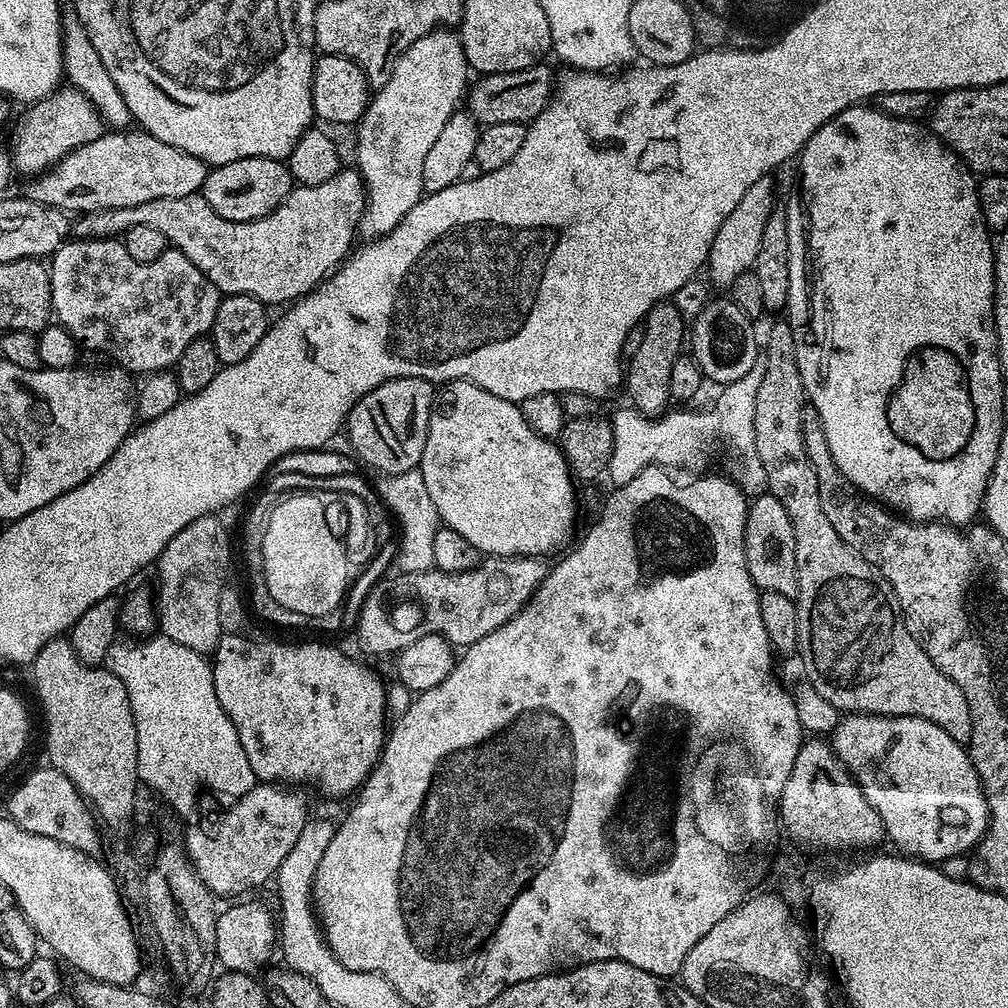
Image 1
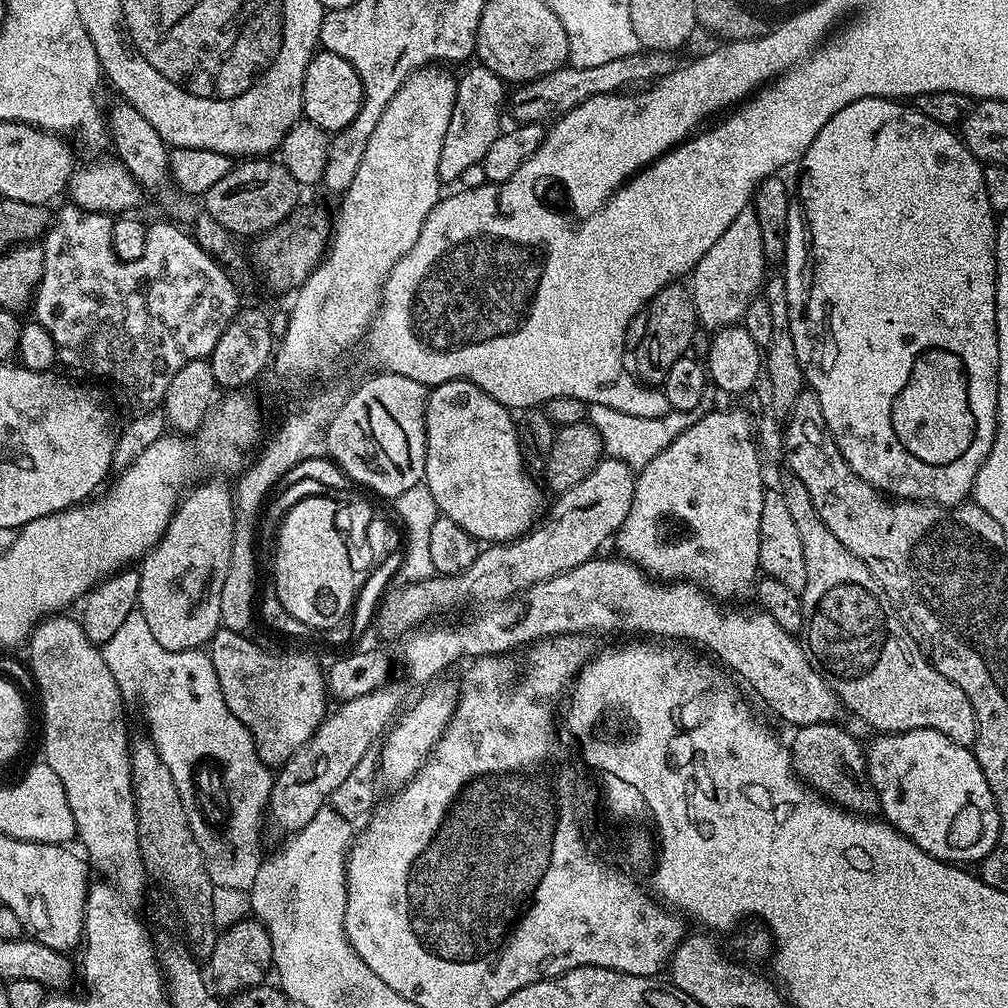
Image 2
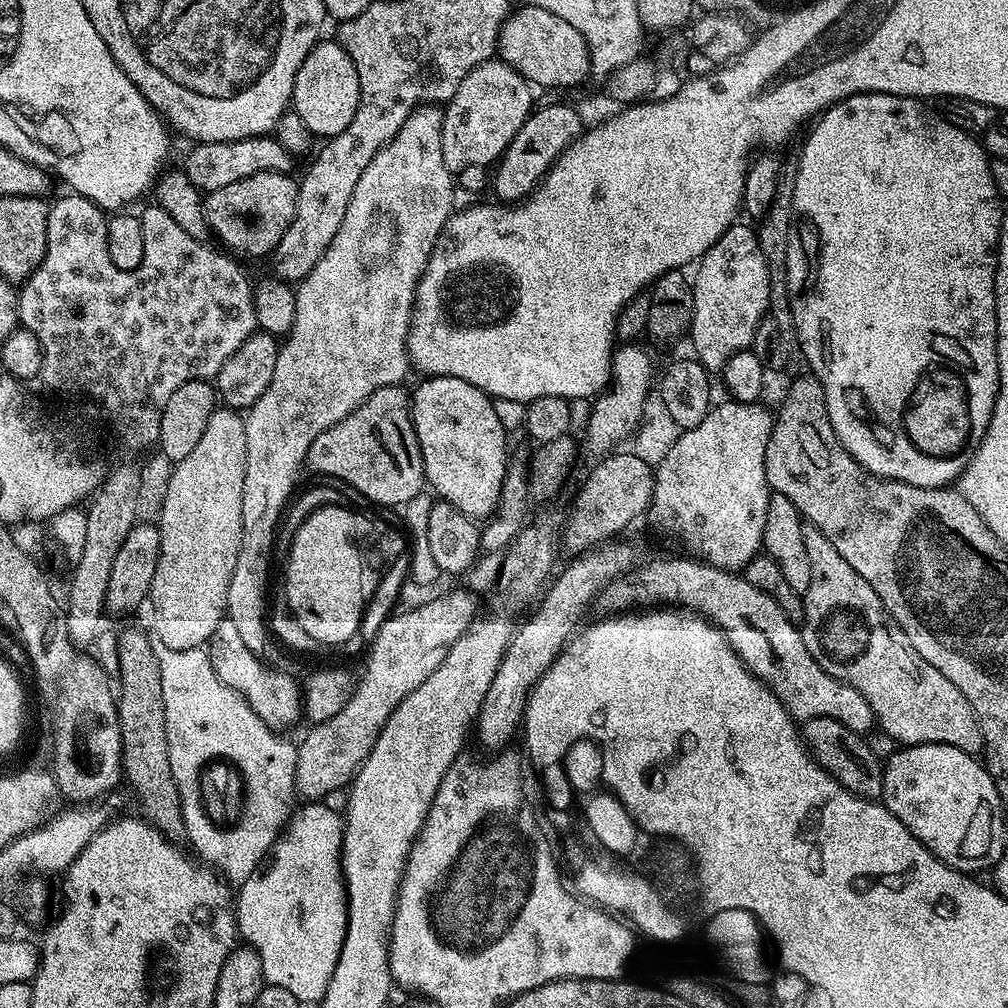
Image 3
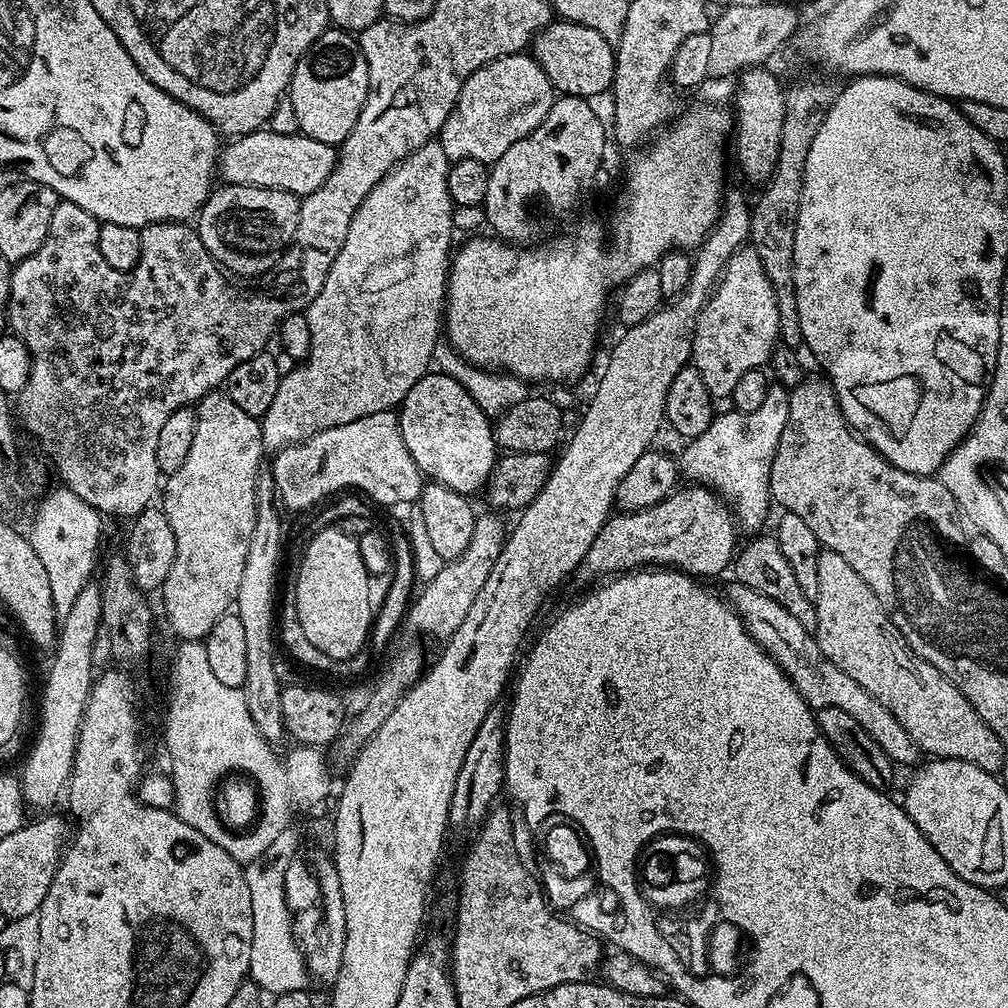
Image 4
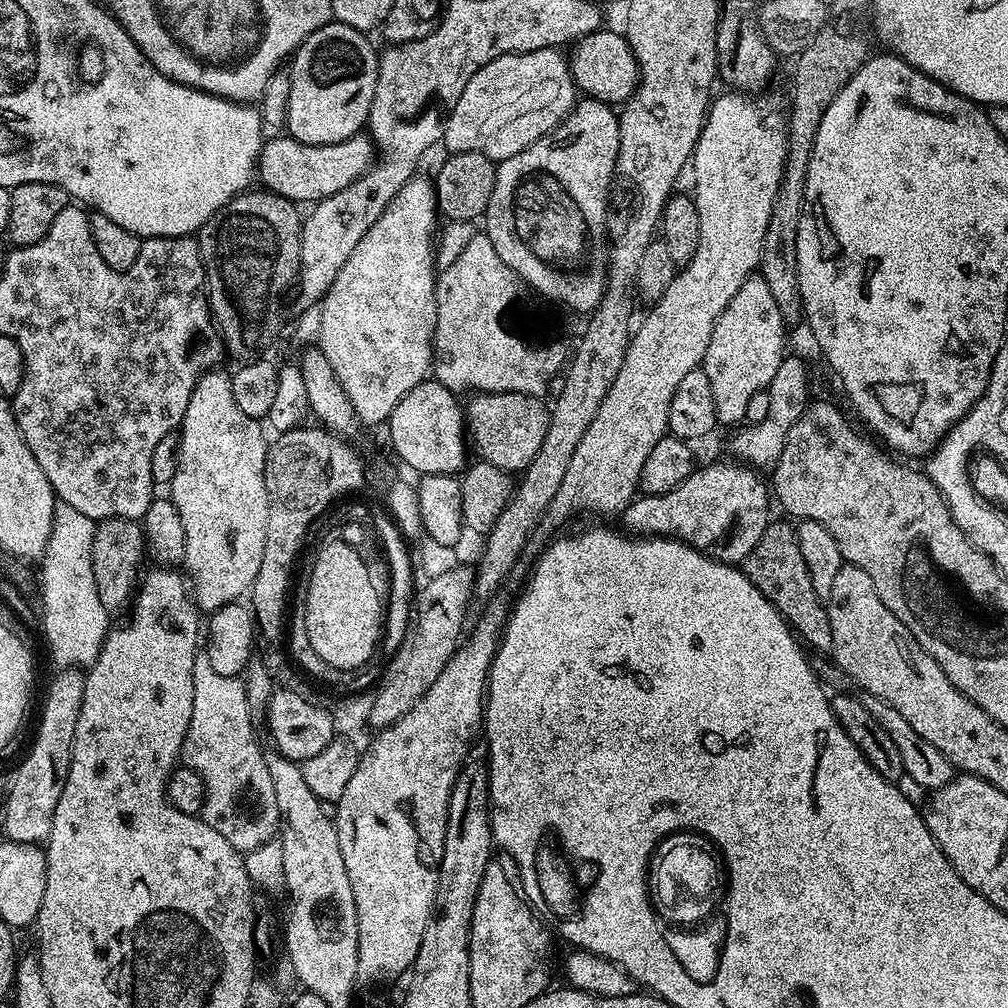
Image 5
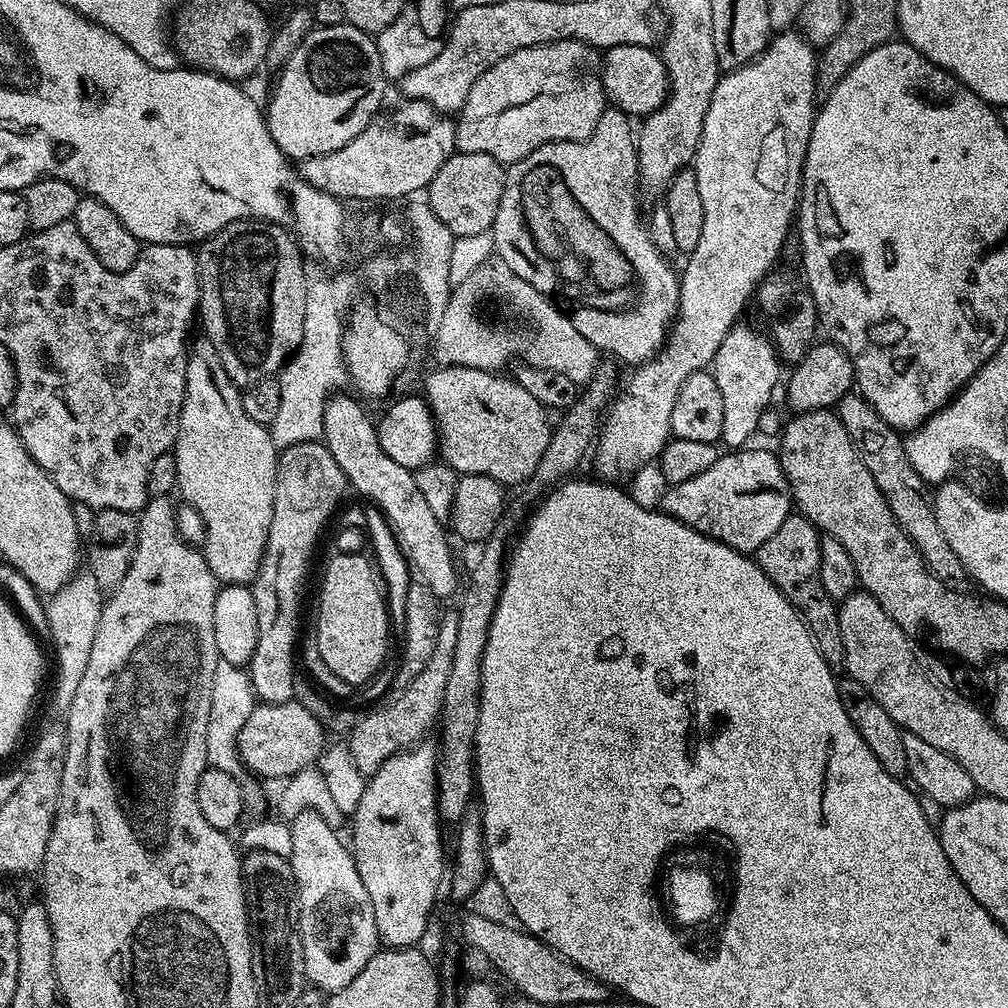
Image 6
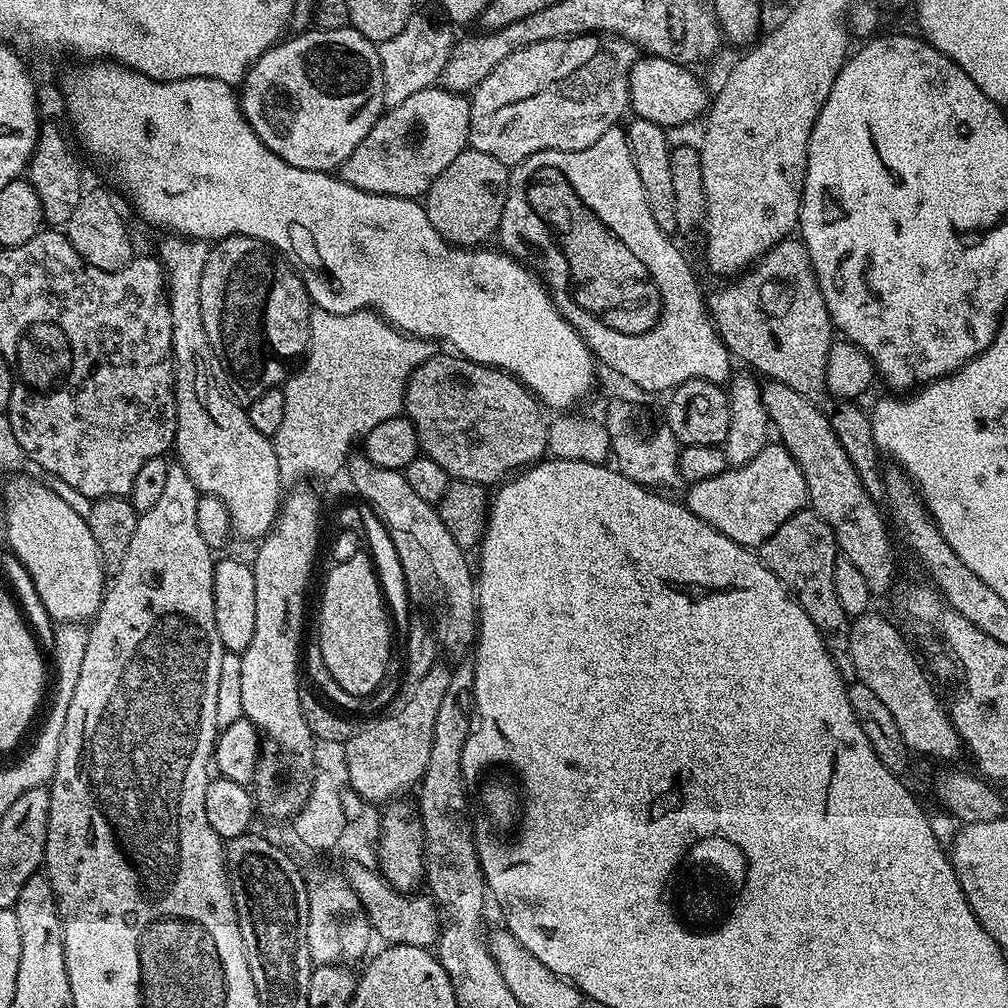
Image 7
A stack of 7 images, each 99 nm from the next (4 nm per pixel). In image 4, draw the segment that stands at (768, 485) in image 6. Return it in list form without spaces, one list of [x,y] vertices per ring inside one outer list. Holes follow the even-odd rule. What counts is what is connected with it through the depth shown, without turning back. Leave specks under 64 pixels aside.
[[[680,486],[653,508],[609,516],[602,530],[598,530],[598,538],[590,542],[590,550],[586,550],[586,558],[580,563],[578,572],[592,580],[595,576],[611,578],[659,566],[697,578],[716,576],[733,563],[738,551],[736,532],[738,525],[731,507],[711,488]]]

